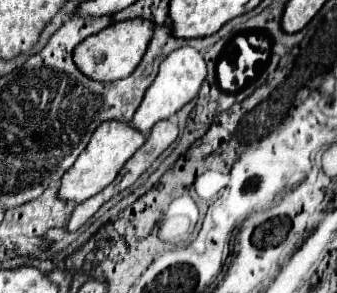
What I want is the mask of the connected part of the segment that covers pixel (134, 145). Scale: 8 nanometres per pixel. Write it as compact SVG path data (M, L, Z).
M111 119L107 123L101 123L89 145L83 149L83 153L79 155L79 159L65 171L63 179L61 179L61 189L59 189L59 197L67 199L67 201L75 201L75 203L83 203L85 199L89 199L91 195L99 193L101 189L105 189L107 185L111 185L111 181L117 177L117 173L121 171L121 167L125 165L125 161L145 143L145 135L141 131L137 131L131 123L123 123L117 119Z

